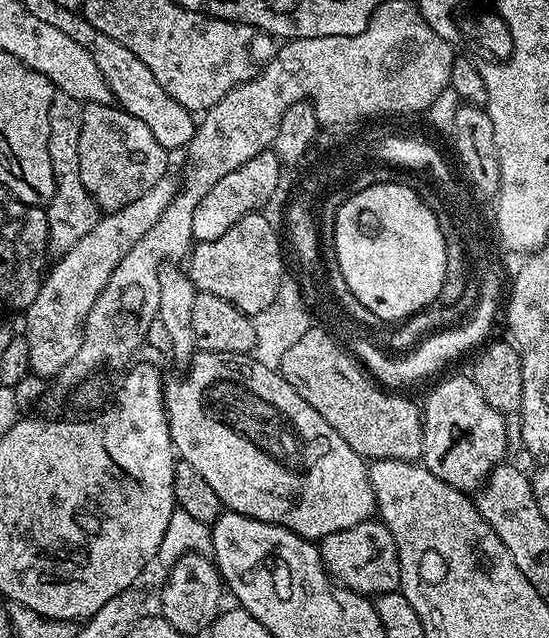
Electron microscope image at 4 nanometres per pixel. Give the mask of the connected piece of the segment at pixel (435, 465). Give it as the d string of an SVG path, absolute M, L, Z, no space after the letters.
M471 377L448 378L440 382L428 394L428 399L422 402L422 417L424 431L422 432L422 464L438 480L450 484L456 490L475 492L483 486L495 466L505 461L504 453L508 450L508 426L505 415L499 414L486 400L482 400L482 392L473 384Z

